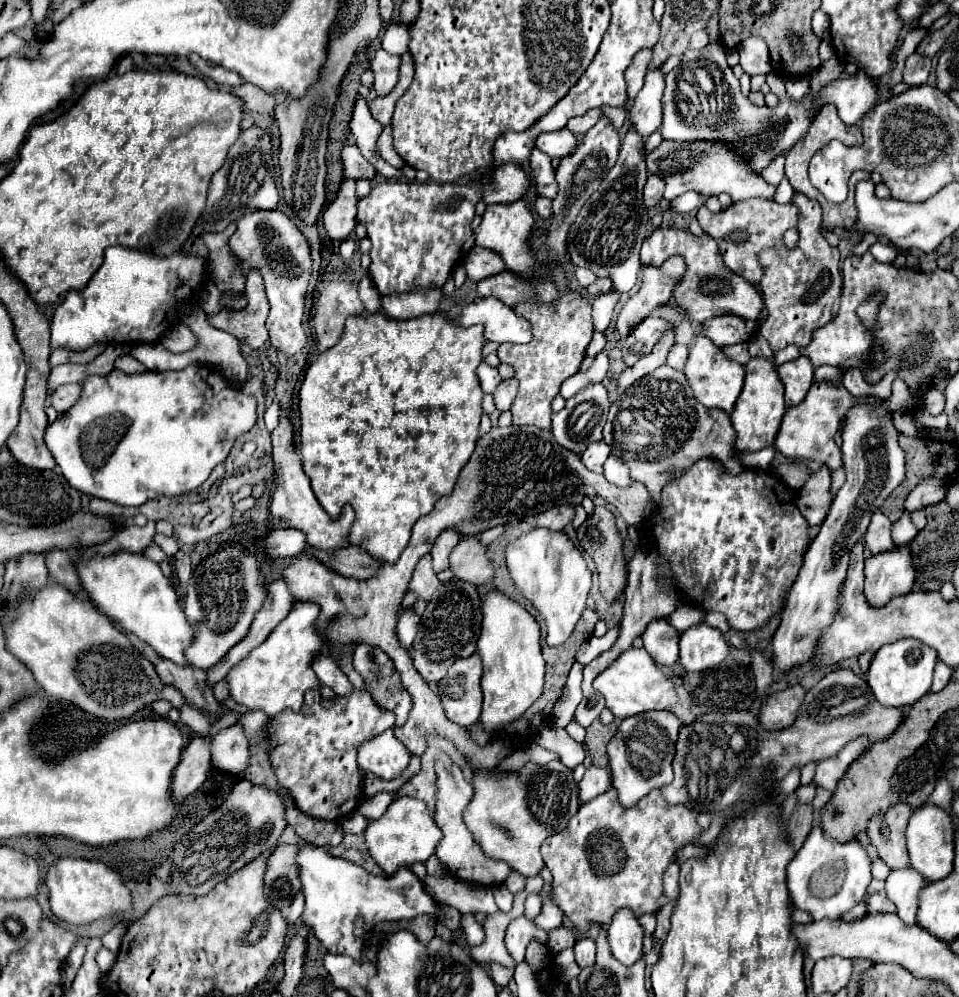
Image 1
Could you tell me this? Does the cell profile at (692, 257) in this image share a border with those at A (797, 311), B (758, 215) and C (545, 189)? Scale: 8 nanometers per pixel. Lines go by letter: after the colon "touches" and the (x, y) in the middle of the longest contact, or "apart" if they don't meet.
A: touches (761, 294)
B: touches (724, 262)
C: apart

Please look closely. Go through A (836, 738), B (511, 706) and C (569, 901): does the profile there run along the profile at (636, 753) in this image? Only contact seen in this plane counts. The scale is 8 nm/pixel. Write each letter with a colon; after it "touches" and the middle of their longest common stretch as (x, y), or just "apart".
A: touches (673, 758)
B: apart
C: touches (635, 803)

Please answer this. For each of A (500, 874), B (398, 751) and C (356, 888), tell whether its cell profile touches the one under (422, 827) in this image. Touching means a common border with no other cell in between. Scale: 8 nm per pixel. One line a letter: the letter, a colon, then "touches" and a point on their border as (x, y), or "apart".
A: touches (440, 831)
B: apart
C: touches (397, 871)

